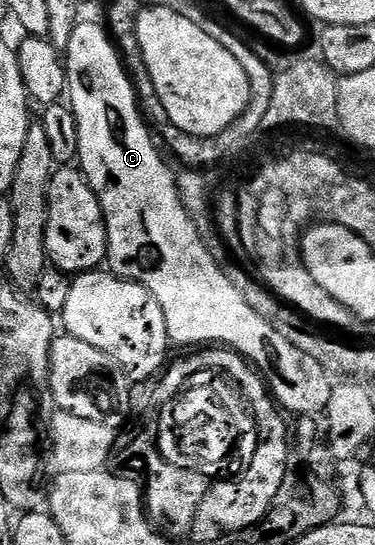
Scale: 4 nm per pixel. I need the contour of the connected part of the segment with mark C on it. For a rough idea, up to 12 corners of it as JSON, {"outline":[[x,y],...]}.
{"outline":[[106,26],[63,51],[108,268],[174,346],[220,343],[282,410],[335,386],[254,311],[184,209]]}

